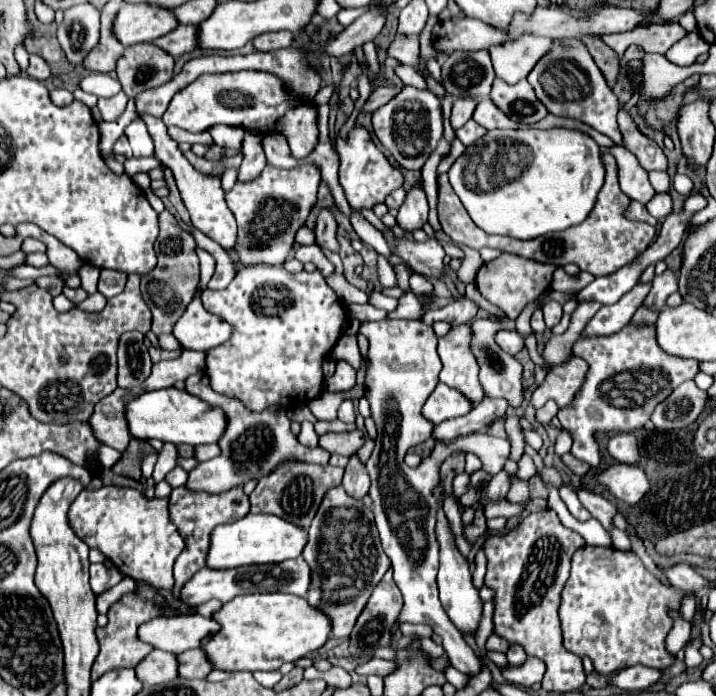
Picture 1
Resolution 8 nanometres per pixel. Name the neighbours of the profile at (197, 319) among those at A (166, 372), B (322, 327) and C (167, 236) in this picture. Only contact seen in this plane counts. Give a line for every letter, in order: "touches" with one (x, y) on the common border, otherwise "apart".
A: touches (193, 350)
B: touches (217, 316)
C: touches (182, 312)

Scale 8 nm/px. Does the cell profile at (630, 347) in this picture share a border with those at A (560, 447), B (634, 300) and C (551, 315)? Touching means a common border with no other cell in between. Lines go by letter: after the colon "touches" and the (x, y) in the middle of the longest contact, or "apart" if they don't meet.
A: touches (571, 437)
B: touches (603, 335)
C: apart

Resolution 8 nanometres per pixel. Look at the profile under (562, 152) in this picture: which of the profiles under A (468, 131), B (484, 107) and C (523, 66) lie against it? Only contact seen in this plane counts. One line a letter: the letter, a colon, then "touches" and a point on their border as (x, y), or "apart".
A: touches (477, 140)
B: touches (502, 128)
C: apart

